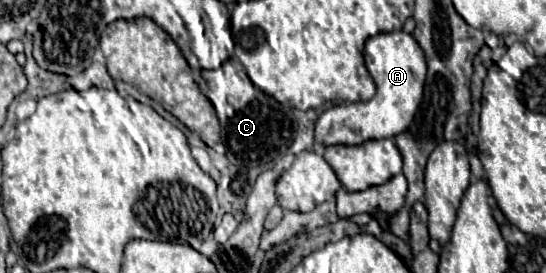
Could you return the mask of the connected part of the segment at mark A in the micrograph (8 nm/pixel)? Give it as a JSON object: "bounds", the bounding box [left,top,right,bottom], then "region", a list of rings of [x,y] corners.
{"bounds":[314,31,426,145],"region":[[[404,31],[380,33],[366,41],[366,67],[378,87],[376,95],[366,103],[348,103],[324,111],[314,129],[314,139],[320,145],[360,145],[368,139],[390,139],[404,133],[422,101],[426,61],[422,49],[412,35]]]}

